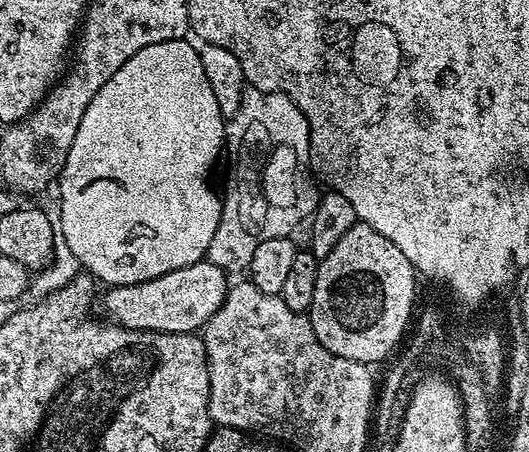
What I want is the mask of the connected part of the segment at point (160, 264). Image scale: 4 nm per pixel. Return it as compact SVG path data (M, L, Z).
M173 38L160 44L148 44L148 48L140 48L140 52L136 52L136 56L128 59L110 77L108 84L104 84L104 88L96 92L92 104L88 104L84 112L84 120L80 120L80 128L76 128L76 140L72 140L72 148L68 148L68 160L57 183L58 194L62 197L60 232L68 248L72 248L79 267L93 275L99 283L106 282L107 287L140 284L144 280L164 276L164 272L176 272L176 268L188 268L188 264L203 261L212 244L212 236L216 236L216 228L218 221L222 219L224 207L218 203L217 196L210 191L210 186L206 183L206 173L218 158L222 138L224 142L224 119L220 112L220 104L216 104L212 84L208 84L208 76L204 76L204 64L200 64L198 55L199 47L193 44L195 45L193 41L186 38Z

